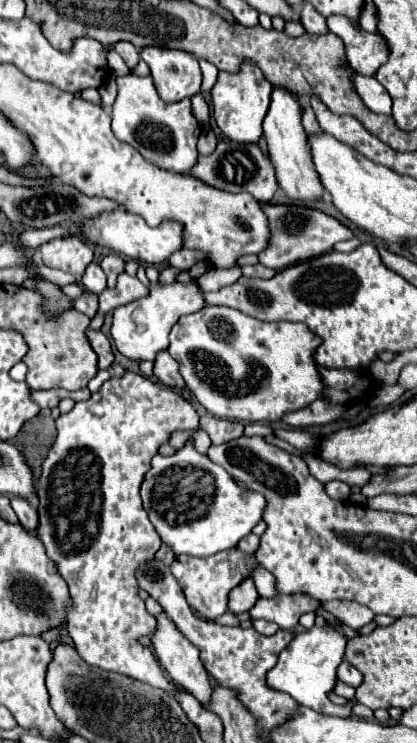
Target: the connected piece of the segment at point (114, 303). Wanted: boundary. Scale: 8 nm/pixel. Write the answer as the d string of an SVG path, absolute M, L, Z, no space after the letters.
M121 273L121 277L117 279L117 285L113 289L105 289L99 295L99 309L97 315L91 319L91 329L101 329L105 315L111 309L117 309L121 305L127 305L139 297L149 295L149 287L145 287L137 277L131 277L127 273Z

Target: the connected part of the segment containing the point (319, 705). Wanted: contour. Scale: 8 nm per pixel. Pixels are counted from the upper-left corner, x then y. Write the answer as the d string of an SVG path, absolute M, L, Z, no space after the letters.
M325 625L325 627L311 627L303 633L299 633L287 649L281 651L279 661L273 669L269 669L267 673L267 685L273 691L281 691L291 695L299 705L307 705L319 713L329 713L329 715L353 715L353 705L356 700L348 700L346 705L333 705L327 699L327 693L333 689L335 683L335 669L339 667L339 663L343 661L343 653L345 653L345 643L347 639L333 627L333 625Z

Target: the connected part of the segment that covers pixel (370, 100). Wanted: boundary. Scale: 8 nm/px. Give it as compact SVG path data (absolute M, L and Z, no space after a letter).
M347 62L347 70L353 77L353 85L355 89L361 93L363 103L375 111L375 113L383 113L383 115L391 115L391 97L385 91L385 87L375 79L375 77L361 77L361 73L353 73L351 65Z

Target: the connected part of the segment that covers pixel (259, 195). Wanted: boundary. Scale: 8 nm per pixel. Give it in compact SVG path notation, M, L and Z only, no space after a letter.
M221 141L221 143L217 143L217 149L211 155L201 155L197 165L189 173L217 189L225 189L231 193L247 191L259 203L269 203L273 199L273 195L277 193L277 177L275 177L273 163L269 161L269 155L263 153L257 143L245 145L245 143L237 143L237 141L235 143Z

